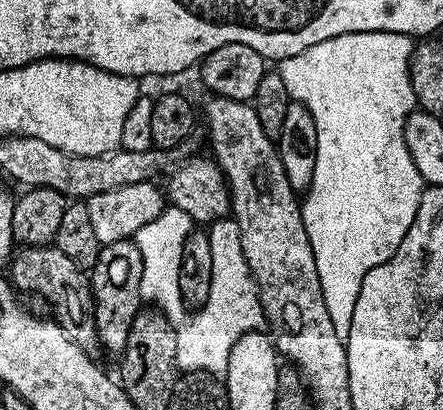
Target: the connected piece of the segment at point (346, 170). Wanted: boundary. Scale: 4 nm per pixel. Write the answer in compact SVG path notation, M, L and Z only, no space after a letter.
M347 33L314 43L314 47L281 60L278 66L289 98L301 101L314 115L314 179L303 194L300 214L314 251L314 263L318 263L326 311L330 311L334 331L345 339L350 335L350 323L354 323L354 303L358 303L362 279L398 251L398 243L406 239L406 231L410 231L414 215L418 215L426 188L414 159L410 159L410 151L406 151L404 138L406 119L417 108L408 66L413 48L413 38L406 33Z

